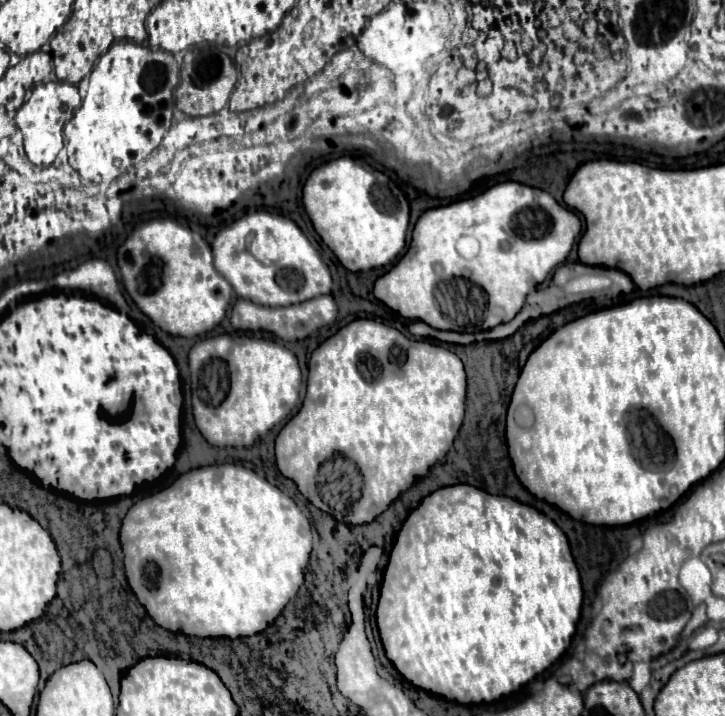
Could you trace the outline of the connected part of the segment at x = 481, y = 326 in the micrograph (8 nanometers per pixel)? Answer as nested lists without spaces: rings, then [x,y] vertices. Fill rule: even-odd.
[[[502,182],[502,184],[496,184],[492,188],[488,188],[486,192],[474,196],[474,198],[468,198],[468,200],[460,200],[460,202],[452,202],[448,206],[440,206],[440,208],[432,208],[432,210],[426,210],[420,220],[416,222],[414,226],[414,232],[412,232],[412,244],[410,244],[410,250],[406,252],[406,256],[390,270],[386,272],[384,276],[380,276],[374,284],[374,296],[384,302],[388,308],[392,308],[394,312],[398,312],[400,316],[408,318],[408,320],[422,320],[426,322],[428,326],[436,328],[436,330],[452,330],[452,332],[484,332],[484,330],[490,330],[498,324],[504,324],[504,322],[510,322],[524,306],[524,300],[526,296],[540,284],[546,280],[546,276],[558,266],[562,264],[572,246],[574,246],[574,240],[576,236],[580,234],[582,230],[582,222],[580,218],[570,212],[568,208],[560,206],[548,192],[540,190],[540,188],[532,188],[532,186],[526,186],[526,184],[520,184],[520,182]],[[462,278],[462,288],[458,288],[458,284],[454,280]]]

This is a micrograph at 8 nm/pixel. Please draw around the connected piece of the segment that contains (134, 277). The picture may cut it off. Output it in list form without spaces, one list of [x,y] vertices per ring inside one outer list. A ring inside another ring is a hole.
[[[152,220],[136,226],[118,250],[118,266],[124,288],[136,306],[172,336],[202,336],[226,316],[232,286],[216,272],[208,242],[174,220]]]

